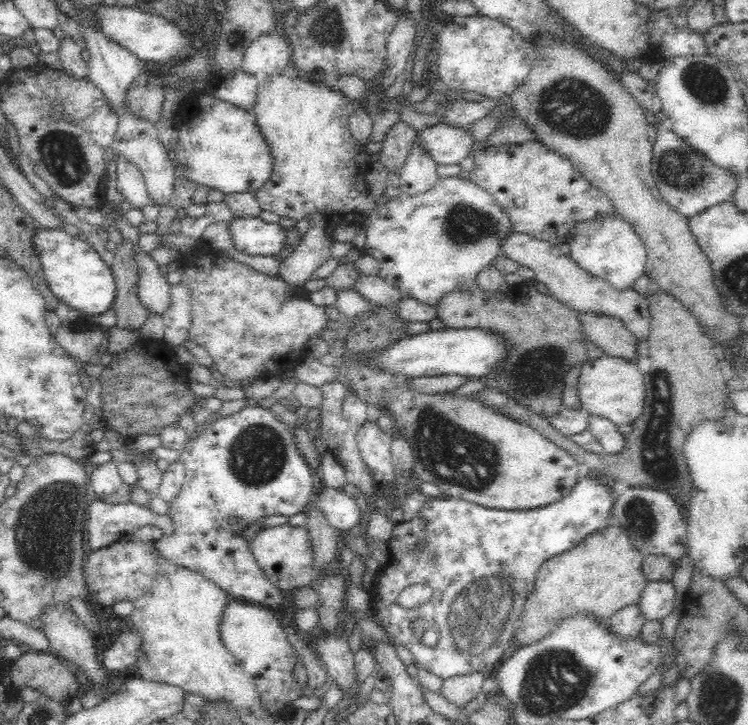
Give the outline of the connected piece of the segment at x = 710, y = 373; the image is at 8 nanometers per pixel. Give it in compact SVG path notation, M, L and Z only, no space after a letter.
M659 289L658 294L649 302L651 315L651 332L648 349L652 365L650 372L644 375L645 405L642 414L628 427L622 450L616 454L594 454L573 444L570 437L562 438L562 449L567 450L578 463L585 463L591 472L599 472L612 481L627 482L629 487L660 487L668 496L676 501L680 508L688 510L690 490L694 485L688 476L688 465L685 461L684 446L690 432L696 430L704 421L720 421L726 414L732 413L726 407L728 390L726 380L721 372L721 366L714 352L714 341L703 333L699 322L672 294Z

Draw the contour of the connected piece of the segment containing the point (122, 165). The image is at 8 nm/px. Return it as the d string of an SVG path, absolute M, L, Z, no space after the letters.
M116 158L116 162L117 189L124 197L124 201L128 202L131 208L140 210L144 206L150 205L151 200L140 169L126 159Z

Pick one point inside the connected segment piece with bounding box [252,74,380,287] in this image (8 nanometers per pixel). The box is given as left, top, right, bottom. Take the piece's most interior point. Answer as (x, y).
(318, 168)

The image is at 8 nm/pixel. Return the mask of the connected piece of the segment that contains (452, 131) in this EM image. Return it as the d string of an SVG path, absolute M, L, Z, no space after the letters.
M444 123L427 126L417 132L418 147L422 147L437 165L459 164L472 150L472 134Z

